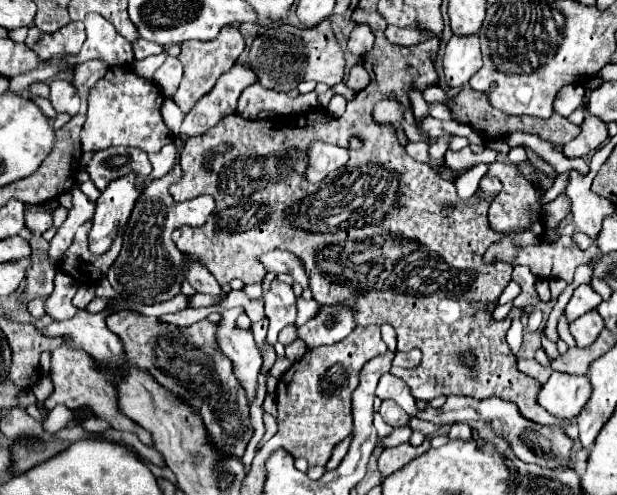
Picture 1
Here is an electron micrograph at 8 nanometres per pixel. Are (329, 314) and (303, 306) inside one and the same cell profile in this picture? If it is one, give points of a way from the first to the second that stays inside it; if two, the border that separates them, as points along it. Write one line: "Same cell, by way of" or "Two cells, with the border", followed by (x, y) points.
Two cells, with the border (297, 328), (301, 327), (302, 325), (305, 325), (311, 318), (317, 316), (319, 310), (322, 308), (322, 305)

